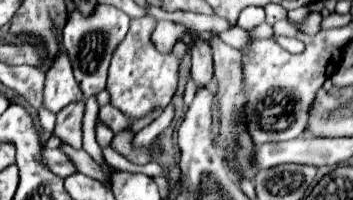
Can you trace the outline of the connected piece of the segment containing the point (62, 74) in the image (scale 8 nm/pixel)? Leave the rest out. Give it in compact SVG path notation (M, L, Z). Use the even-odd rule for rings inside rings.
M60 47L60 53L52 67L46 73L46 83L44 83L44 99L42 105L54 113L58 113L66 103L80 101L82 91L72 75L72 65L68 61L68 55L64 47Z

